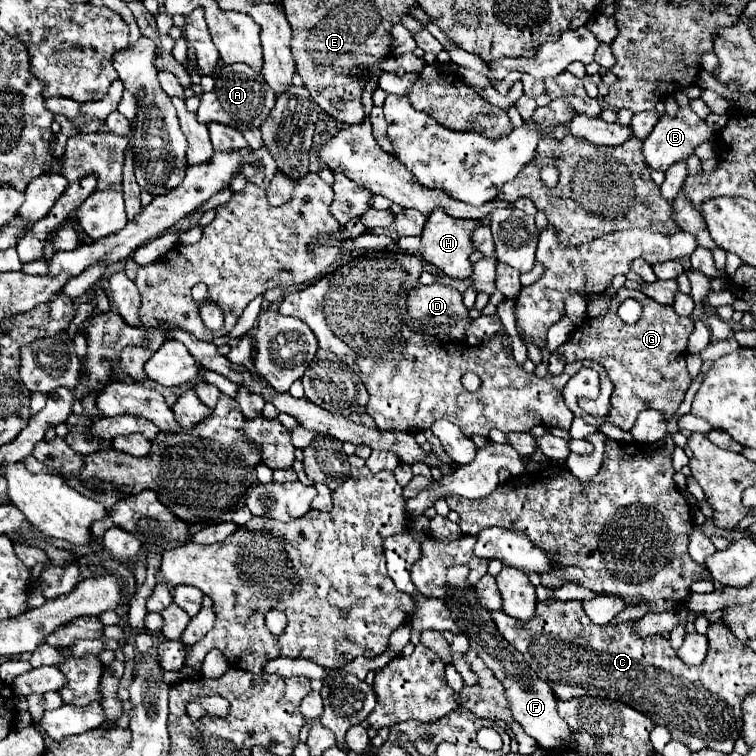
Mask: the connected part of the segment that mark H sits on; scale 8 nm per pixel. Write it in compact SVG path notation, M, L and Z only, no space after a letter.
M434 209L434 213L430 213L426 227L420 235L422 243L420 243L420 255L424 261L436 265L438 269L442 269L446 275L450 277L470 277L472 273L472 261L470 255L476 251L472 245L472 231L482 225L482 221L472 221L472 219L456 219L450 217L444 209Z

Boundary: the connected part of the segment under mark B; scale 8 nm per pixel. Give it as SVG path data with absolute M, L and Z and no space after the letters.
M680 107L678 113L674 117L670 117L668 113L664 113L658 123L654 125L652 133L644 139L644 159L652 169L660 169L666 171L674 161L682 161L688 159L688 155L704 141L710 141L712 137L712 129L706 125L704 119L700 119L690 107Z

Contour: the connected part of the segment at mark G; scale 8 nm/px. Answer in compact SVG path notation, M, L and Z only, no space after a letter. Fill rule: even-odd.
M622 287L618 295L612 301L612 307L606 315L596 319L586 319L580 327L576 327L570 335L570 339L558 349L560 355L564 355L566 363L578 361L578 359L590 359L600 363L612 383L612 407L606 417L592 417L585 413L578 405L578 398L595 398L599 394L599 375L594 369L582 367L564 387L564 403L572 411L575 417L582 417L584 421L599 427L604 422L612 423L624 431L630 431L634 427L634 421L640 411L644 409L656 409L666 415L666 419L672 417L672 413L680 407L684 399L684 391L690 387L692 379L686 369L686 341L694 329L694 321L690 317L680 317L672 305L660 305L654 299L646 297L644 293L636 289ZM624 299L636 299L642 305L642 317L634 325L626 325L618 315L616 309Z

